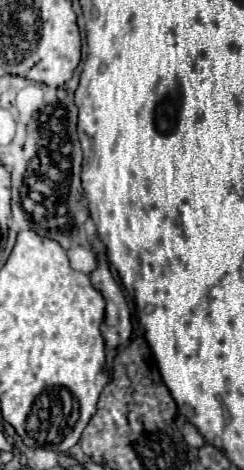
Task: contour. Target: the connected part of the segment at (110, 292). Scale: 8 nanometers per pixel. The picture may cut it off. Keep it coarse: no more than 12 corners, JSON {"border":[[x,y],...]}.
{"border":[[105,254],[89,274],[103,294],[101,334],[113,348],[127,344],[131,314]]}

